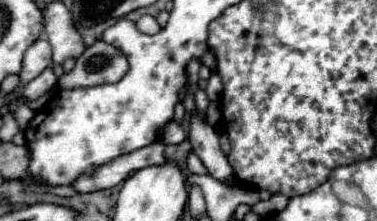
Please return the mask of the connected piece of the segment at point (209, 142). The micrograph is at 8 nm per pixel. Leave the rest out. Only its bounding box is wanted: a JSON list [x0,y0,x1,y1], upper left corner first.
[188,114,234,182]

